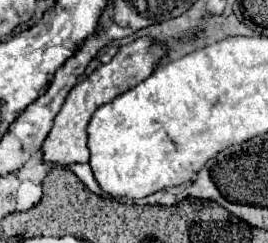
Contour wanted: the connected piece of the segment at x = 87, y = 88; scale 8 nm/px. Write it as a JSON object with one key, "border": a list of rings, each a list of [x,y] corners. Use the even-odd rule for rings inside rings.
{"border":[[[139,37],[131,41],[129,45],[123,45],[117,55],[107,63],[99,65],[83,83],[79,81],[67,95],[61,111],[55,117],[53,129],[49,131],[45,143],[43,143],[43,157],[49,163],[57,165],[71,165],[71,163],[87,163],[89,161],[89,149],[87,149],[87,125],[91,121],[91,113],[109,101],[113,101],[117,95],[129,91],[131,87],[145,81],[151,71],[157,67],[157,63],[167,55],[167,47],[157,45],[151,41],[151,37]]]}

